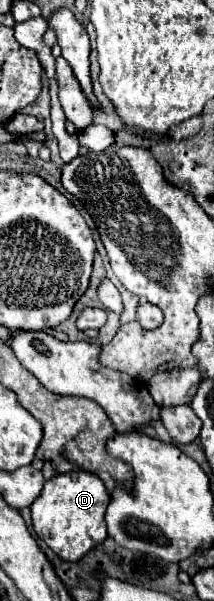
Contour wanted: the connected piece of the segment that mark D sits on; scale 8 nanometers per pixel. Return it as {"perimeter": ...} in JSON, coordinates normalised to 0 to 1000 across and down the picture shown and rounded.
{"perimeter":[[[397,782],[266,789],[210,802],[192,822],[154,832],[145,865],[164,889],[304,935],[360,935],[425,912],[500,895],[491,879],[491,845],[509,839],[509,822],[463,792]]]}

